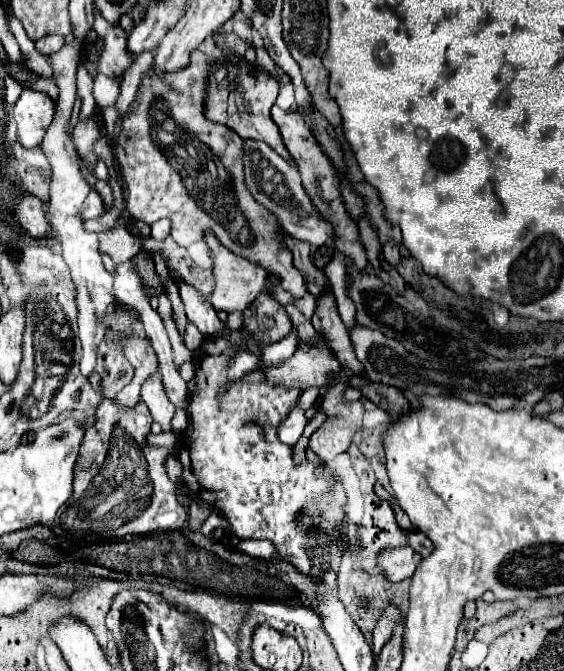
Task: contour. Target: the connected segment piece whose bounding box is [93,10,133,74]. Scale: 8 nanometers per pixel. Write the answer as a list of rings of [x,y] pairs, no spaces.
[[[95,10],[93,28],[97,36],[105,40],[105,50],[101,52],[101,58],[99,58],[99,72],[103,74],[125,72],[133,62],[133,56],[129,56],[129,52],[125,50],[127,32],[119,26],[111,26],[109,22],[105,22],[105,18],[97,10]]]

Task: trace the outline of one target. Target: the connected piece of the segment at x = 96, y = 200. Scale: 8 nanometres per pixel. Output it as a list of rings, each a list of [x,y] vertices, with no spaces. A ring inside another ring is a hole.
[[[91,188],[89,196],[87,196],[85,204],[83,204],[81,214],[83,214],[85,220],[89,220],[89,218],[97,218],[97,216],[105,214],[105,210],[103,210],[103,202],[101,202],[101,196],[99,196],[99,192],[97,192],[95,188]]]

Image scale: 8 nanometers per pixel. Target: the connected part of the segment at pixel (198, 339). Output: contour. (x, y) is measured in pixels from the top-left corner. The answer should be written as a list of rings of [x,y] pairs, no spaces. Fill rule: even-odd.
[[[188,322],[185,330],[184,341],[189,350],[197,352],[203,345],[205,338],[198,328],[191,322]]]

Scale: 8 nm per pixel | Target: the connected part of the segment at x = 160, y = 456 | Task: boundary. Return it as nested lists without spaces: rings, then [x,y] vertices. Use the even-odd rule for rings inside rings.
[[[103,400],[97,408],[97,424],[87,428],[81,444],[81,460],[75,474],[75,492],[65,502],[53,522],[53,532],[65,540],[109,540],[125,538],[127,534],[149,534],[163,530],[179,530],[187,520],[187,510],[177,502],[177,488],[165,472],[165,458],[175,454],[167,448],[153,448],[145,442],[145,436],[153,424],[151,412],[145,404],[137,404],[133,410],[121,410],[115,402]]]

